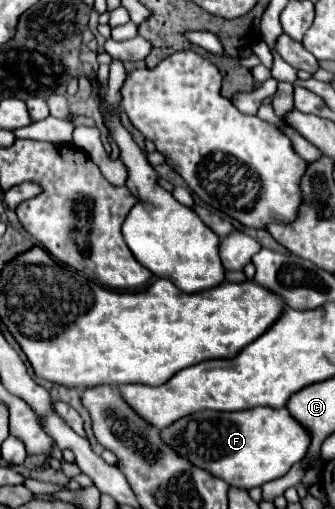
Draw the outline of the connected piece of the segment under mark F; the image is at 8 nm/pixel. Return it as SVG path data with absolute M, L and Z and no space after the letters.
M254 408L242 412L202 410L176 420L160 432L160 438L190 464L224 480L228 486L250 490L284 476L308 450L308 432L286 408Z

